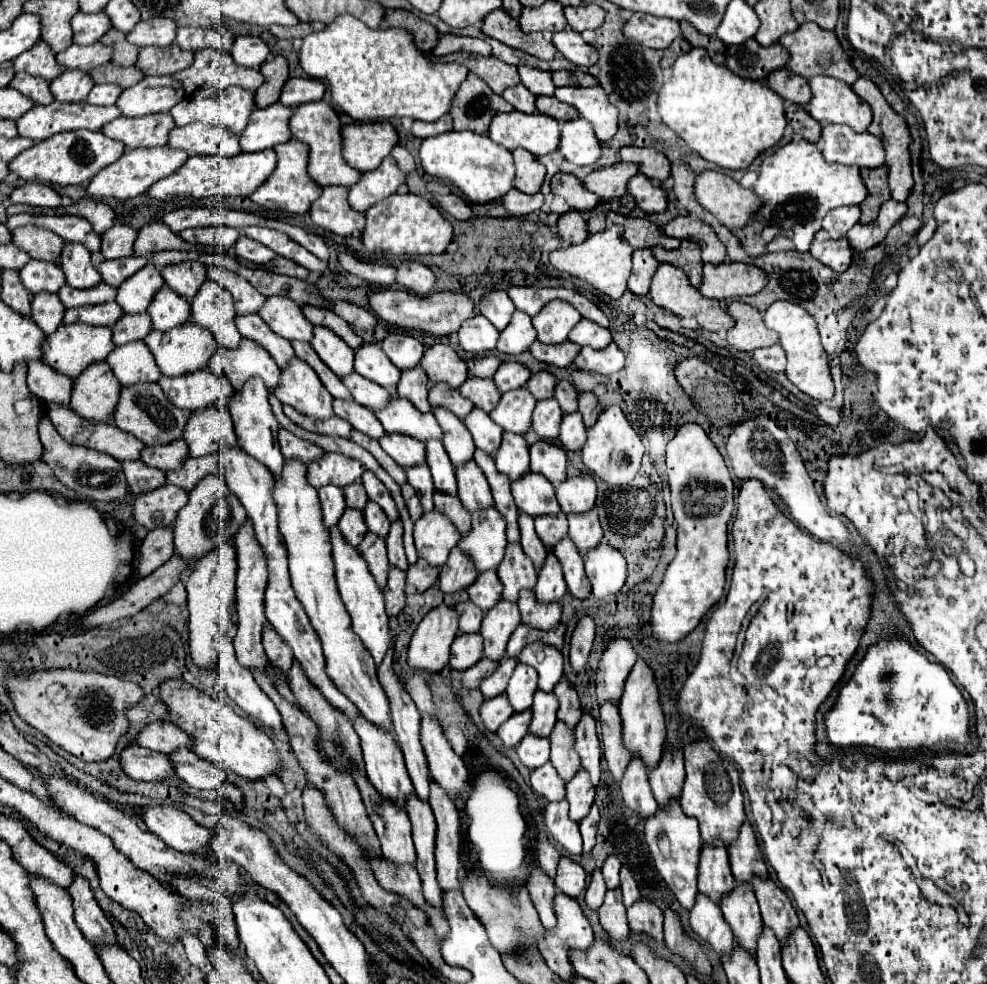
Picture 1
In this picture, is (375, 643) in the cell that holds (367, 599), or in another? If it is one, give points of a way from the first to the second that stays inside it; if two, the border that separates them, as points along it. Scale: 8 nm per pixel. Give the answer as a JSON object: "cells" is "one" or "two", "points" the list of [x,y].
{"cells":"one","points":[[365,619]]}

